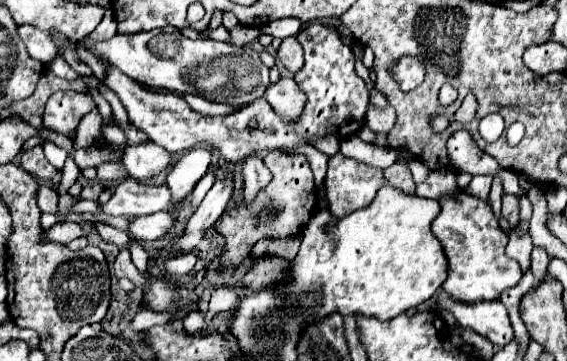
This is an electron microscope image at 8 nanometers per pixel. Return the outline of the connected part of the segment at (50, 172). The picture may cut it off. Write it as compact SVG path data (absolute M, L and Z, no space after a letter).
M35 146L27 152L21 152L21 168L25 172L33 174L33 178L37 178L37 180L53 180L59 174L57 168L47 162L41 146Z

